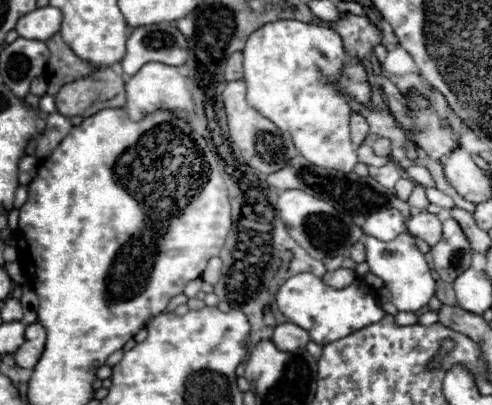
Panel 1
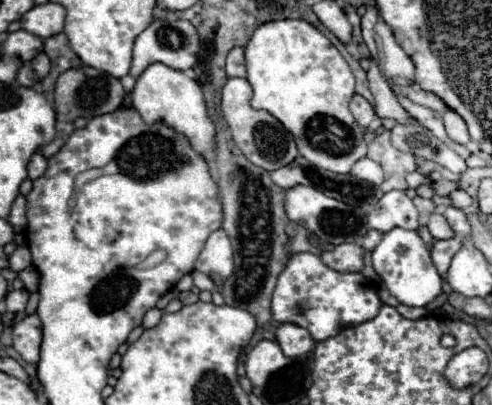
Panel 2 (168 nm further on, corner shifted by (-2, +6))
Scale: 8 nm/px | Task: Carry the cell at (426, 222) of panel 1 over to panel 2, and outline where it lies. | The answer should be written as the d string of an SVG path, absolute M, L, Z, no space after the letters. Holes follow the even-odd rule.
M434 212L434 214L430 216L430 220L428 220L428 230L430 230L430 234L434 236L434 240L446 240L446 238L452 238L452 236L454 236L454 232L452 232L452 228L448 226L446 218L444 218L442 214L438 214L438 212Z

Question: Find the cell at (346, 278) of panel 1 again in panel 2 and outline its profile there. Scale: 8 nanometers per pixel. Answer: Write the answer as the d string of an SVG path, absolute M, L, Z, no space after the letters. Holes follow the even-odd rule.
M340 244L332 252L322 252L322 262L338 272L360 272L364 250L358 244Z

